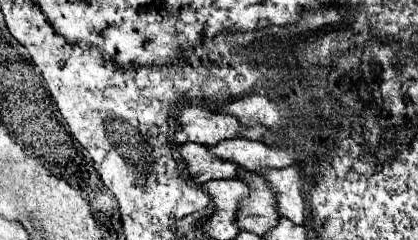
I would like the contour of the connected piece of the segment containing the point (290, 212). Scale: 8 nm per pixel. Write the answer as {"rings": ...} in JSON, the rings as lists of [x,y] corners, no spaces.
{"rings":[[[289,166],[283,170],[273,170],[269,174],[263,174],[265,180],[277,188],[277,198],[279,198],[279,212],[281,216],[293,220],[295,224],[305,224],[307,222],[307,212],[305,212],[305,192],[311,182],[301,174],[299,168]]]}

